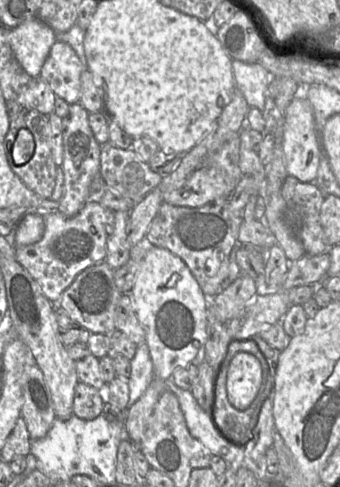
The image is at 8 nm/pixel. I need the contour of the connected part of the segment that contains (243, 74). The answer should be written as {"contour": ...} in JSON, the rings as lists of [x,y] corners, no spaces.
{"contour":[[[232,60],[232,71],[236,87],[243,94],[249,107],[262,111],[268,95],[268,85],[275,78],[258,63]]]}

